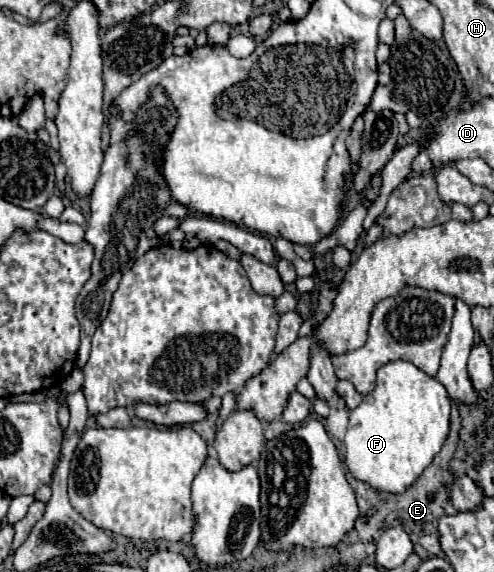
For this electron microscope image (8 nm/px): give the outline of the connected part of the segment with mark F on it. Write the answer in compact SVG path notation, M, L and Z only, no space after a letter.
M404 360L388 362L378 370L376 390L364 396L356 408L348 410L350 422L344 438L348 470L354 474L356 480L370 484L376 492L400 494L408 490L444 446L448 436L448 424L450 424L450 408L452 402L446 394L446 388L442 388L442 384L438 384L436 378L426 376L410 362Z

